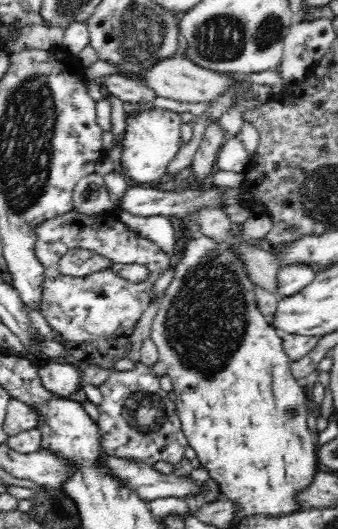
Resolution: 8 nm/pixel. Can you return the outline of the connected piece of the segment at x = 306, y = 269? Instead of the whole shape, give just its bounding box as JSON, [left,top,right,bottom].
[276,263,317,298]

